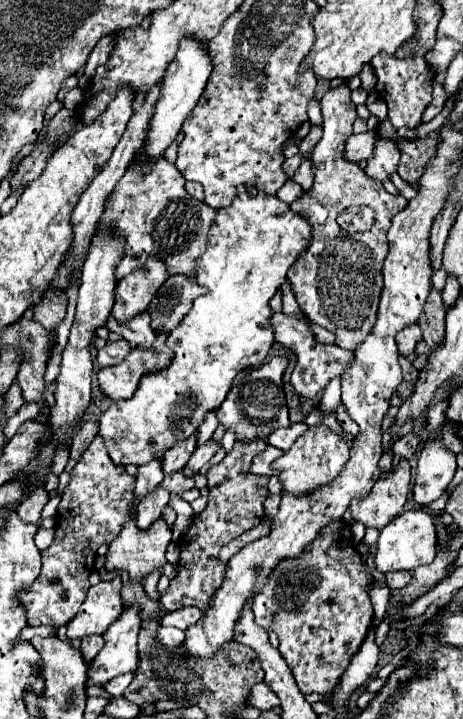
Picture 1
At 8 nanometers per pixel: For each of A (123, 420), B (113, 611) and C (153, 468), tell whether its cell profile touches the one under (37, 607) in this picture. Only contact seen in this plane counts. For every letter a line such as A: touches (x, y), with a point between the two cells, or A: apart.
A: touches (108, 453)
B: touches (79, 606)
C: touches (134, 495)

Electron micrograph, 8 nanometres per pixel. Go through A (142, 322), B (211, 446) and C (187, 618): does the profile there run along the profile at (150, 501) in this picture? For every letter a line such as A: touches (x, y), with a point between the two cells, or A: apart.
A: apart
B: apart
C: apart

